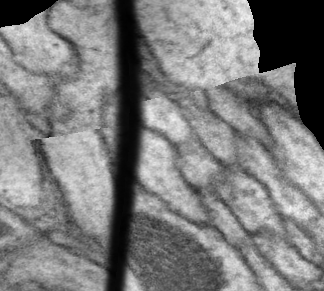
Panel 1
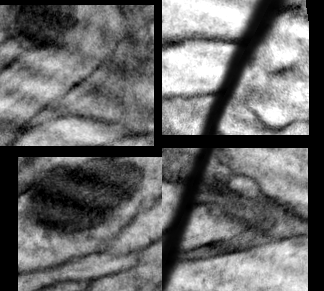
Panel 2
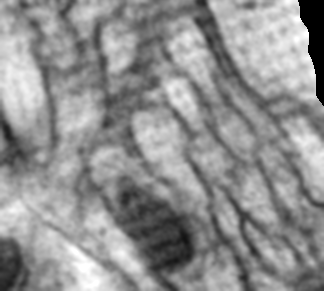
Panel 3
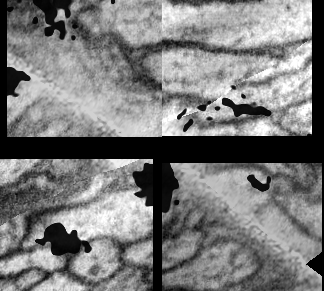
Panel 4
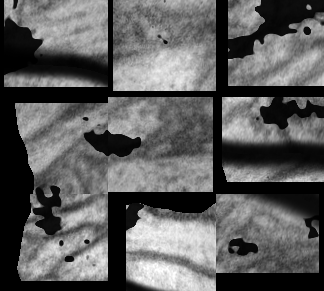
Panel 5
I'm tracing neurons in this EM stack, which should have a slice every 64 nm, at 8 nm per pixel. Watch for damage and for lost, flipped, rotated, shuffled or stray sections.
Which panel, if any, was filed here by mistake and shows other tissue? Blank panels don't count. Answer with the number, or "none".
none

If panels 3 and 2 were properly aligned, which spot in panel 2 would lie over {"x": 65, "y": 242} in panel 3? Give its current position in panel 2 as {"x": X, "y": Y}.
{"x": 53, "y": 94}

